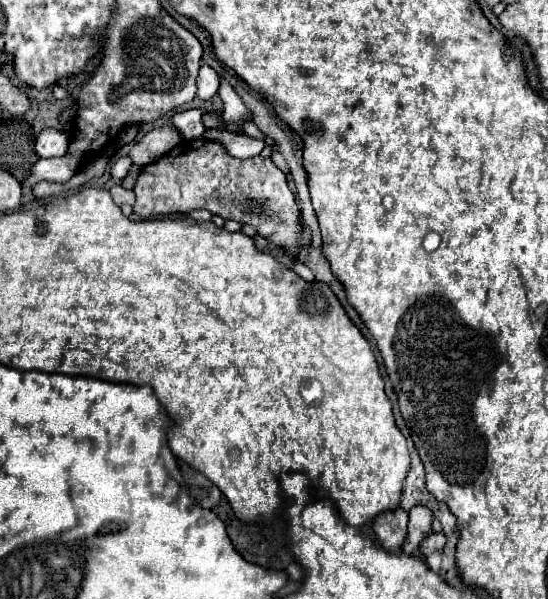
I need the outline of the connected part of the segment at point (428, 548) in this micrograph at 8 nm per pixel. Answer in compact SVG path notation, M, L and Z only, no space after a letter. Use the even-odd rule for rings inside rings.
M432 533L426 541L424 541L424 545L420 547L422 549L422 555L432 555L434 551L442 551L444 549L444 545L446 545L446 537L442 535L442 533Z

